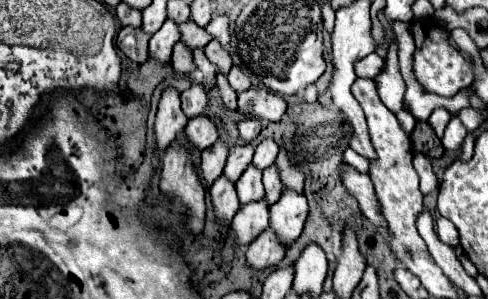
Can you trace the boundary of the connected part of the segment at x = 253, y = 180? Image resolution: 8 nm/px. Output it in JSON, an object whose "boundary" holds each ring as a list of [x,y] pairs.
{"boundary":[[[249,166],[241,178],[235,182],[235,190],[239,196],[239,204],[249,204],[255,200],[265,198],[265,190],[261,184],[261,170],[255,166]]]}

